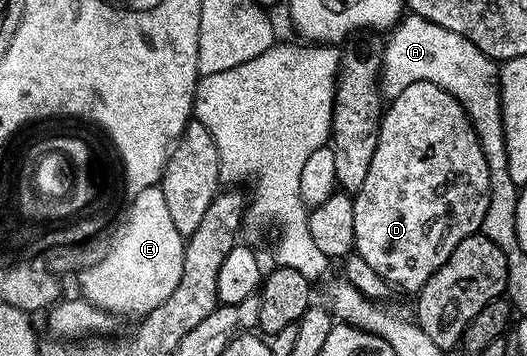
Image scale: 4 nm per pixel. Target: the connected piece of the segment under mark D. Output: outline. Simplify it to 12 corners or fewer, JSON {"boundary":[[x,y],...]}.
{"boundary":[[434,83],[384,108],[356,254],[420,292],[487,217],[469,114]]}

